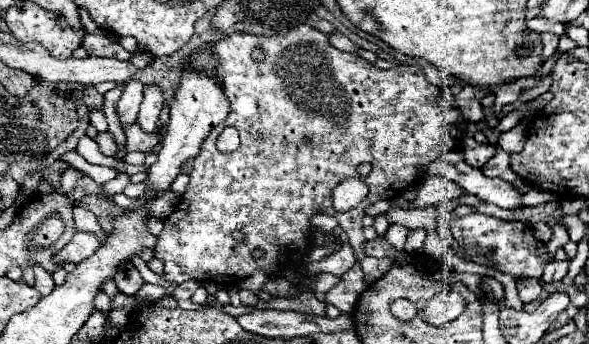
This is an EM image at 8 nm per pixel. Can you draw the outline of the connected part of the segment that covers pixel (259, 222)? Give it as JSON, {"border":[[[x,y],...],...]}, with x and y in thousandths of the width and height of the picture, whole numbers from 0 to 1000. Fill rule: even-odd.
{"border":[[[521,70],[497,81],[484,105],[443,110],[402,93],[365,128],[345,128],[321,157],[307,192],[307,209],[317,203],[365,221],[375,244],[392,297],[392,326],[379,360],[402,372],[409,419],[399,442],[379,448],[365,430],[372,378],[358,378],[348,401],[321,494],[317,552],[311,576],[304,576],[297,610],[280,634],[280,663],[260,727],[263,744],[280,762],[280,808],[301,826],[314,814],[396,826],[402,808],[426,802],[433,785],[447,785],[457,802],[484,802],[480,791],[504,785],[525,727],[525,640],[538,622],[569,628],[562,552],[582,517],[616,517],[626,541],[623,576],[613,599],[582,616],[582,634],[576,634],[576,663],[589,680],[606,762],[579,802],[576,826],[555,849],[555,878],[593,913],[623,837],[610,762],[620,750],[620,686],[613,657],[620,605],[640,581],[667,581],[691,541],[705,541],[705,529],[718,517],[715,494],[728,471],[739,471],[752,442],[779,430],[786,401],[779,314],[752,279],[745,250],[725,238],[715,192],[681,186],[664,203],[643,203],[606,157],[572,145],[555,99]],[[436,137],[450,151],[443,180],[426,169]],[[613,471],[633,483],[623,512],[606,500]],[[396,674],[413,674],[413,703],[399,698]],[[436,721],[447,727],[440,756],[430,750],[430,727]]]}

